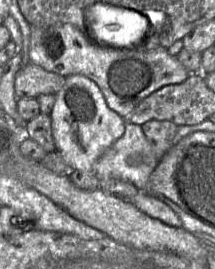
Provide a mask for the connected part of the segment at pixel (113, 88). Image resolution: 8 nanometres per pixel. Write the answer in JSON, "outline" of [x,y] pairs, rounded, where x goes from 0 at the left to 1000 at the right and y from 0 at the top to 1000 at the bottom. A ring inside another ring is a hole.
{"outline":[[[312,86],[144,100],[130,227],[298,286],[372,275],[419,290],[474,338],[502,398],[586,446],[665,368],[763,320],[856,305],[893,275],[814,204],[781,193],[777,178],[735,175],[674,186],[651,171],[637,178],[540,175],[530,167],[474,175],[428,149],[405,93],[381,115]]]}

